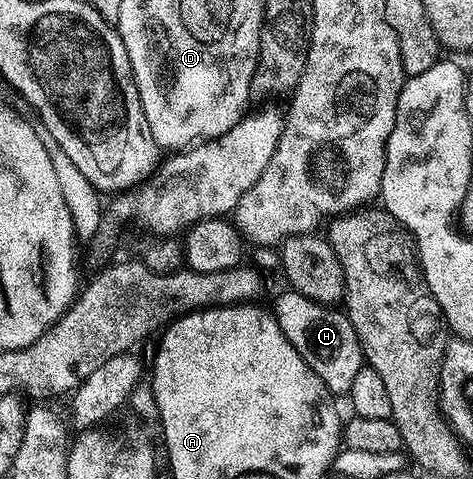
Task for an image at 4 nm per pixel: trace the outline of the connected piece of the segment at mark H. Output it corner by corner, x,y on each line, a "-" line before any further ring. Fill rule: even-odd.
284,289
277,297
274,314
282,333
286,333
286,341
298,349
306,365
318,373
329,392
333,396
347,396
354,385
354,377
358,377
366,365
354,325
350,325
347,314
340,309
329,309
318,301
310,301
310,297
302,297
302,293
291,289

